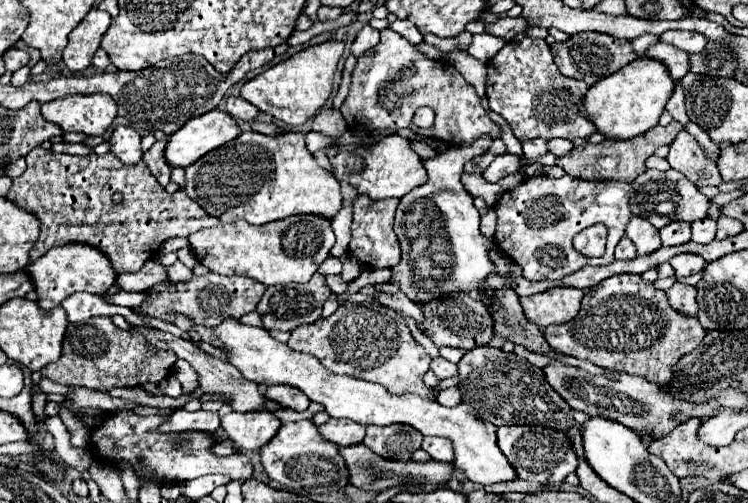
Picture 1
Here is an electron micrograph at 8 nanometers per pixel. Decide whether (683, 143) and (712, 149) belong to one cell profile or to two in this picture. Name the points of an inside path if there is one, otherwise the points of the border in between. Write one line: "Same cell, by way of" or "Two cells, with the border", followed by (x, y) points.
Two cells, with the border (683, 129), (697, 140), (703, 151), (707, 154), (707, 157), (712, 162), (717, 163)

